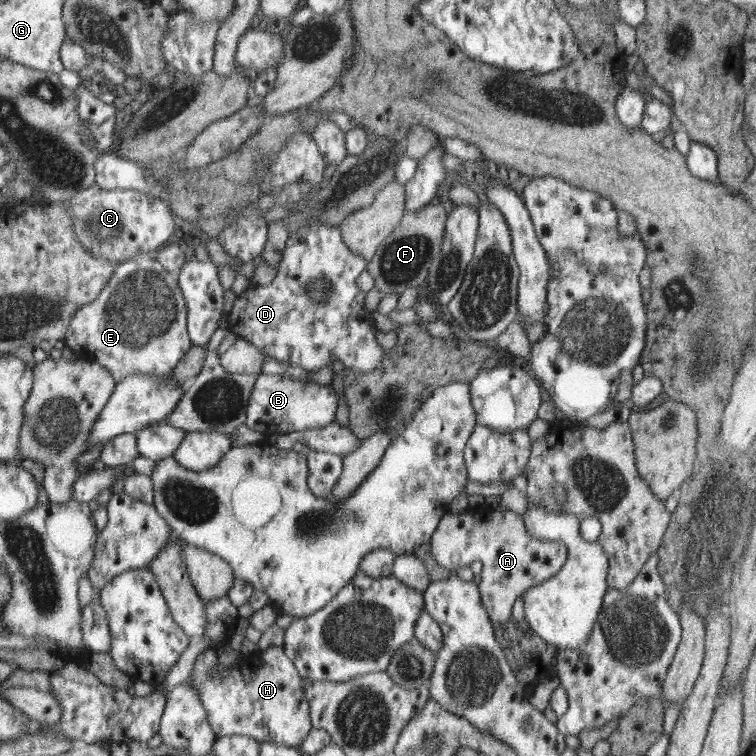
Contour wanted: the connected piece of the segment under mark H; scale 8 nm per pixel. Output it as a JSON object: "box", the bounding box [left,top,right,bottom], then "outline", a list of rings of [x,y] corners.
{"box":[187,647,313,748],"outline":[[[271,647],[244,658],[229,676],[222,679],[217,678],[220,677],[219,673],[208,675],[218,662],[217,657],[214,648],[204,649],[198,654],[187,679],[208,712],[210,726],[216,736],[246,735],[260,742],[270,740],[272,743],[299,748],[309,736],[313,721],[310,718],[309,702],[305,698],[305,683],[283,648]]]}

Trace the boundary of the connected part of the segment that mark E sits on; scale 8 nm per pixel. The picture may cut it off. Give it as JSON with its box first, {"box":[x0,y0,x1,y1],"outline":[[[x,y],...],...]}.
{"box":[63,255,192,381],"outline":[[[138,255],[114,268],[114,274],[99,298],[74,314],[63,340],[78,359],[108,368],[118,381],[138,373],[162,376],[173,370],[192,349],[189,332],[186,332],[186,312],[189,310],[186,310],[186,299],[178,280],[158,261]]]}

